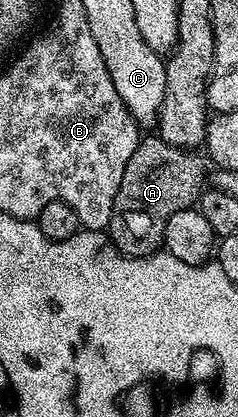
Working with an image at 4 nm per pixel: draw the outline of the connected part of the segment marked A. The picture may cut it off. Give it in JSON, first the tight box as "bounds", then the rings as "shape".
{"bounds":[106,136,206,258],"shape":[[[148,136],[141,137],[140,142],[134,148],[134,156],[130,156],[130,164],[126,164],[126,172],[122,172],[122,184],[118,184],[118,196],[114,196],[112,218],[106,227],[107,233],[112,239],[112,243],[114,243],[122,253],[134,258],[147,258],[148,255],[157,253],[157,251],[161,249],[164,241],[164,225],[166,224],[166,220],[170,220],[170,216],[174,216],[174,212],[190,210],[197,205],[198,199],[206,186],[206,183],[204,183],[204,162],[206,166],[205,155],[196,150],[183,150],[174,144],[166,144],[166,140],[162,140],[158,136],[152,136],[152,138],[148,138]]]}

